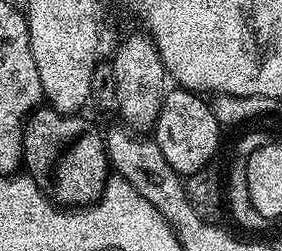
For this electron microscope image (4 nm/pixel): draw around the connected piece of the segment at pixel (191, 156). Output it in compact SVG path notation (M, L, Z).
M173 86L166 91L151 136L156 140L159 150L163 150L163 158L167 158L174 172L186 177L214 163L213 155L221 144L221 132L223 126L215 118L212 103L204 95Z

